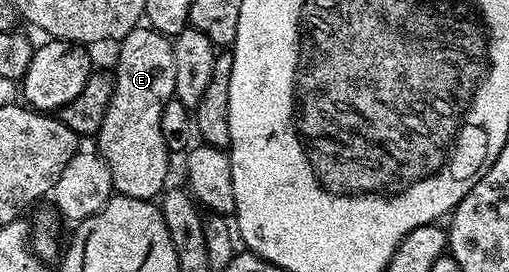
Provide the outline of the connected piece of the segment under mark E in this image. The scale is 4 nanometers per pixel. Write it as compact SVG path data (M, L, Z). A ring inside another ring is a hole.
M138 25L119 40L120 52L116 55L116 71L110 105L98 132L98 152L109 167L112 186L119 194L135 199L155 200L165 190L168 179L168 158L170 152L166 141L162 141L162 109L176 94L174 89L174 49L169 36L158 33L147 25Z

